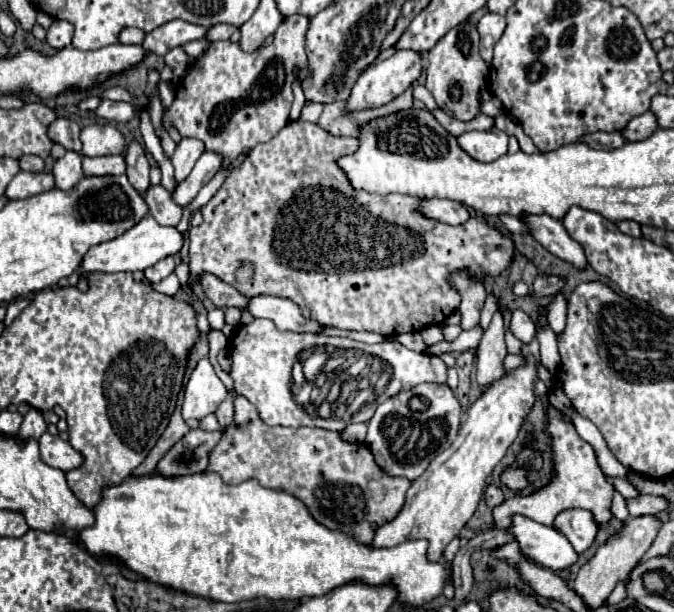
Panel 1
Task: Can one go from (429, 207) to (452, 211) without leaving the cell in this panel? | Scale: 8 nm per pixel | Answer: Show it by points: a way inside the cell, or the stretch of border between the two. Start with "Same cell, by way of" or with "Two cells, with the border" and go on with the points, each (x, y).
Same cell, by way of (441, 206)

